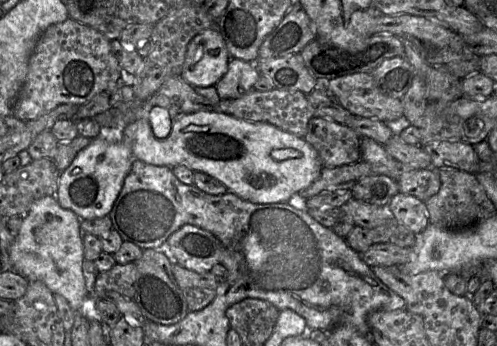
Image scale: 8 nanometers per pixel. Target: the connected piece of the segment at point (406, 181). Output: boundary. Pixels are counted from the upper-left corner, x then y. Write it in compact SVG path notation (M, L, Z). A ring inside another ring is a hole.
M432 167L406 169L396 181L399 192L414 196L423 202L438 193L441 186L438 170Z

